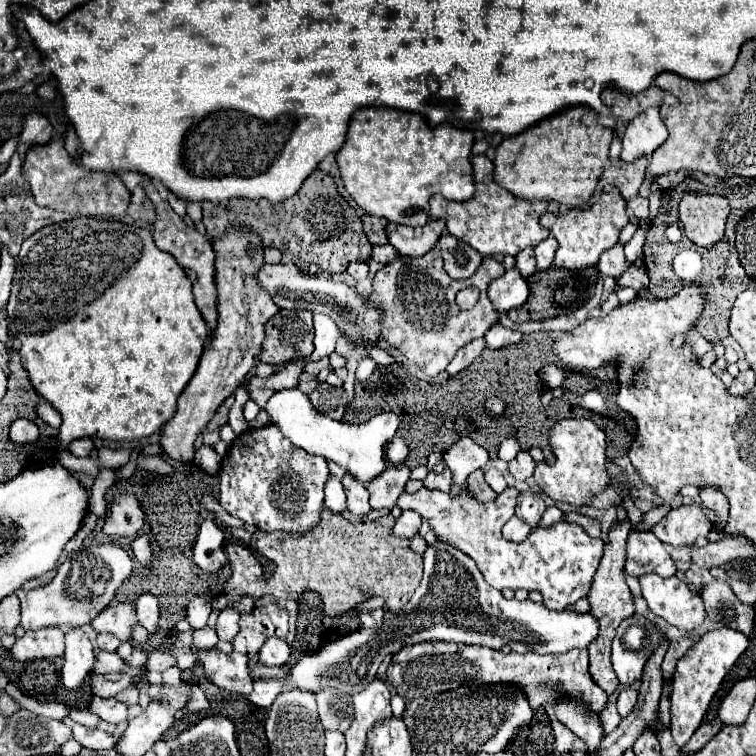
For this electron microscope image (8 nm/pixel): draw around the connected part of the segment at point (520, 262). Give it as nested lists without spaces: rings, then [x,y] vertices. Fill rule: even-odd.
[[[532,247],[530,249],[524,249],[522,253],[516,255],[516,267],[518,267],[518,271],[522,273],[524,279],[537,271],[534,249]]]

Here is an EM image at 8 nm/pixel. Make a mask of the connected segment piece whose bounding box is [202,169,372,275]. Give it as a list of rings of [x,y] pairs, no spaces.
[[[316,169],[314,173],[310,173],[306,177],[306,181],[302,183],[302,189],[298,189],[298,193],[282,203],[268,203],[268,201],[258,201],[258,203],[252,203],[252,201],[234,201],[234,205],[202,205],[202,211],[204,211],[204,227],[206,227],[206,233],[214,239],[218,237],[224,237],[226,235],[226,229],[232,225],[232,227],[238,227],[238,225],[246,225],[250,227],[250,231],[254,231],[258,237],[262,237],[262,245],[264,247],[274,247],[274,249],[280,249],[282,255],[286,259],[292,259],[294,265],[298,265],[300,269],[306,269],[310,263],[316,263],[320,267],[320,271],[324,273],[330,273],[330,275],[336,275],[336,273],[344,273],[346,267],[352,263],[352,261],[368,261],[370,255],[372,255],[372,245],[362,229],[362,219],[358,217],[356,209],[340,195],[336,183],[334,183],[334,177],[328,175],[328,173],[322,173],[320,169]]]

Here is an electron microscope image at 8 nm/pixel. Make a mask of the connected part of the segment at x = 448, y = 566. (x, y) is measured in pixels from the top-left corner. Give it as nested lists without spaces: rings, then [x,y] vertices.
[[[436,541],[434,545],[430,545],[424,553],[424,577],[420,587],[416,589],[416,593],[412,595],[412,601],[402,609],[402,611],[386,611],[384,613],[384,623],[382,625],[374,625],[372,629],[358,629],[354,633],[348,633],[342,639],[330,639],[330,641],[322,641],[320,649],[316,649],[316,653],[308,653],[304,657],[300,657],[300,661],[296,663],[296,667],[288,673],[288,681],[294,687],[300,687],[304,691],[322,691],[326,687],[334,687],[346,693],[358,693],[362,691],[366,685],[370,685],[370,681],[376,679],[376,671],[382,663],[382,659],[388,653],[396,653],[402,643],[422,643],[422,641],[454,641],[458,645],[484,645],[490,649],[500,649],[504,645],[510,645],[512,651],[518,653],[526,653],[526,651],[534,651],[534,653],[564,653],[566,649],[574,649],[574,647],[588,647],[590,641],[594,641],[598,635],[598,623],[594,621],[594,617],[590,617],[590,613],[574,613],[574,611],[552,611],[548,609],[544,603],[532,603],[530,599],[526,601],[518,601],[518,599],[510,599],[506,601],[502,597],[502,593],[494,587],[490,587],[482,573],[478,571],[476,563],[462,551],[458,551],[456,547],[452,547],[446,541]]]

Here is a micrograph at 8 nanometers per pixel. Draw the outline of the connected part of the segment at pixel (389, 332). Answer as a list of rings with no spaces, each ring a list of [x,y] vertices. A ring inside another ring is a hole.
[[[438,247],[430,249],[422,257],[398,255],[392,263],[376,273],[372,281],[372,293],[368,297],[370,305],[382,313],[380,339],[398,349],[426,375],[434,377],[442,373],[460,347],[484,337],[484,333],[498,321],[498,313],[494,313],[486,289],[488,283],[500,277],[504,271],[506,269],[498,259],[484,257],[474,277],[468,277],[466,281],[454,281],[442,267],[442,255]],[[464,287],[476,287],[480,291],[480,301],[470,311],[462,311],[456,305],[456,293]]]

